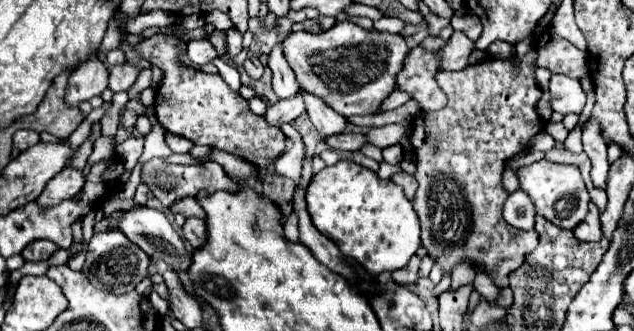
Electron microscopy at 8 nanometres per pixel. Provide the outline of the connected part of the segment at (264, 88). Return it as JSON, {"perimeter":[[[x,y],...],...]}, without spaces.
{"perimeter":[[[229,60],[228,63],[237,69],[240,74],[241,83],[251,87],[255,91],[255,95],[259,95],[261,99],[269,99],[269,103],[279,101],[279,97],[275,95],[275,91],[272,88],[272,71],[268,66],[265,67],[265,72],[261,79],[252,80],[247,77],[247,73],[242,66],[235,64],[232,60]]]}

